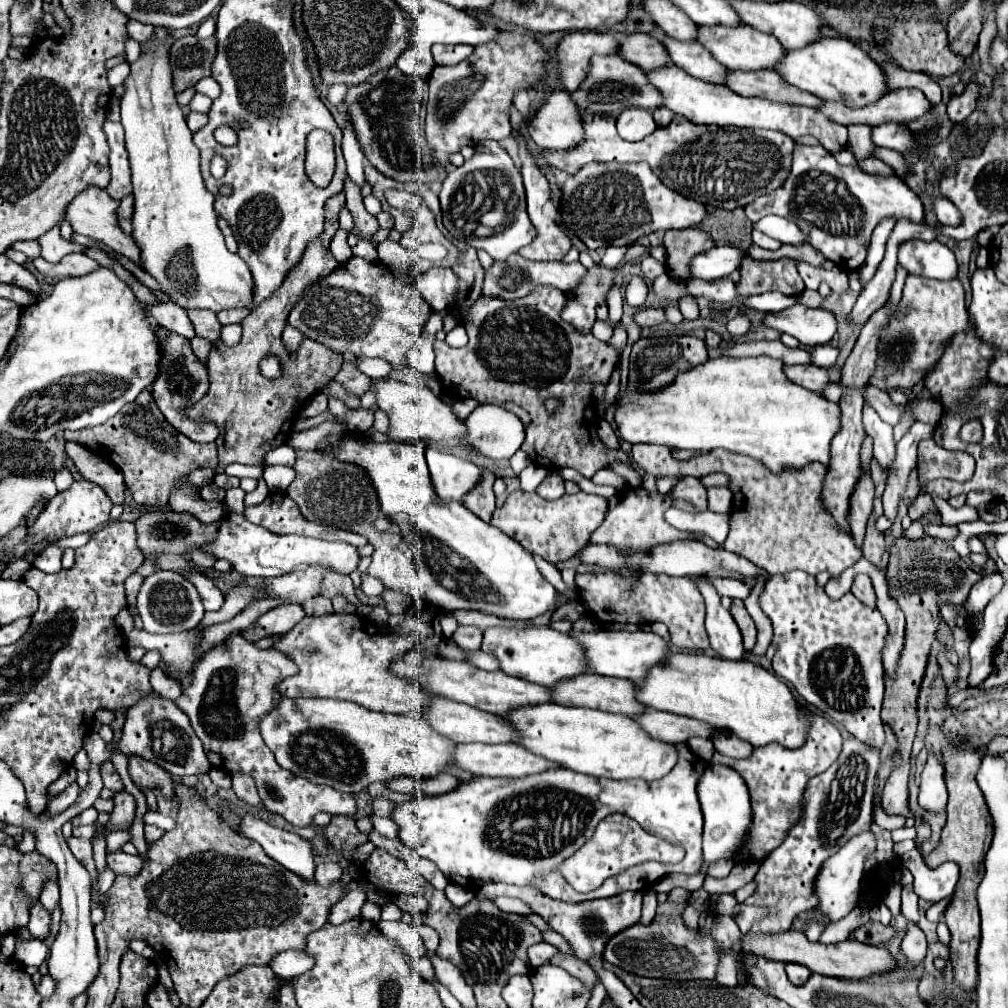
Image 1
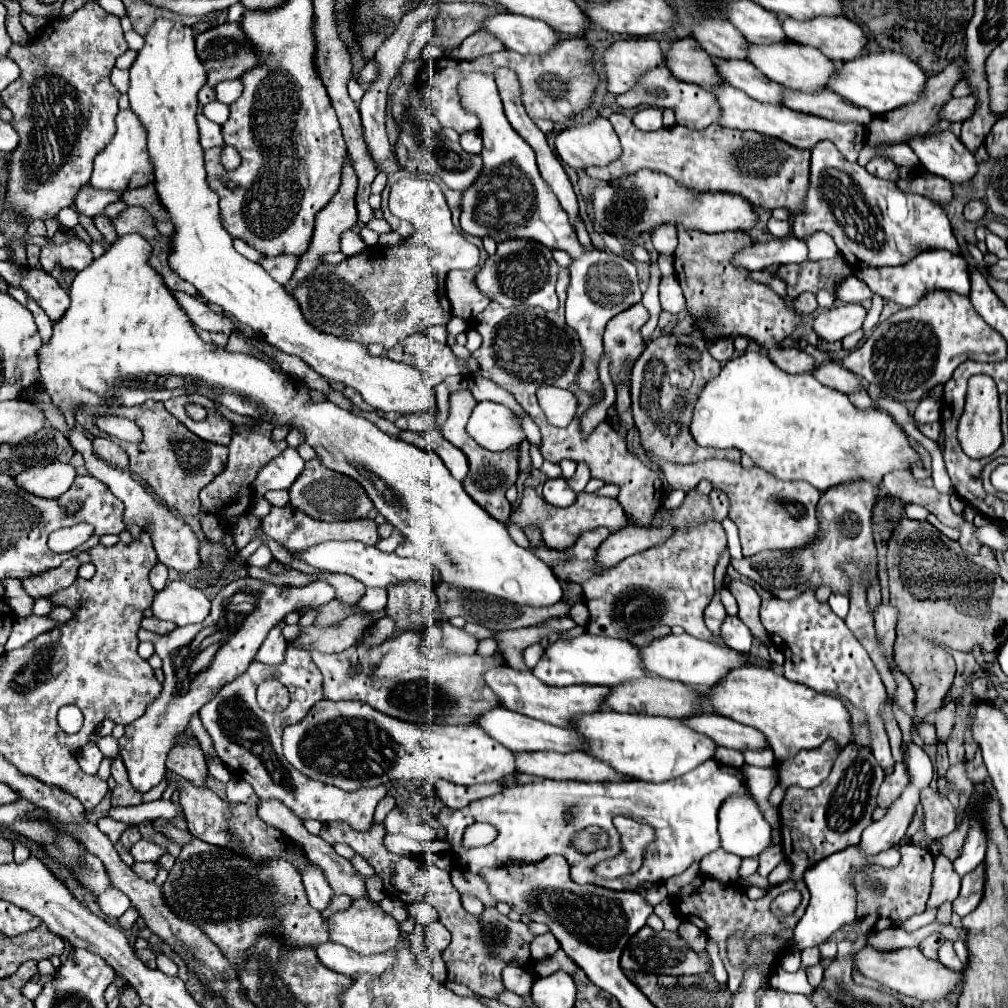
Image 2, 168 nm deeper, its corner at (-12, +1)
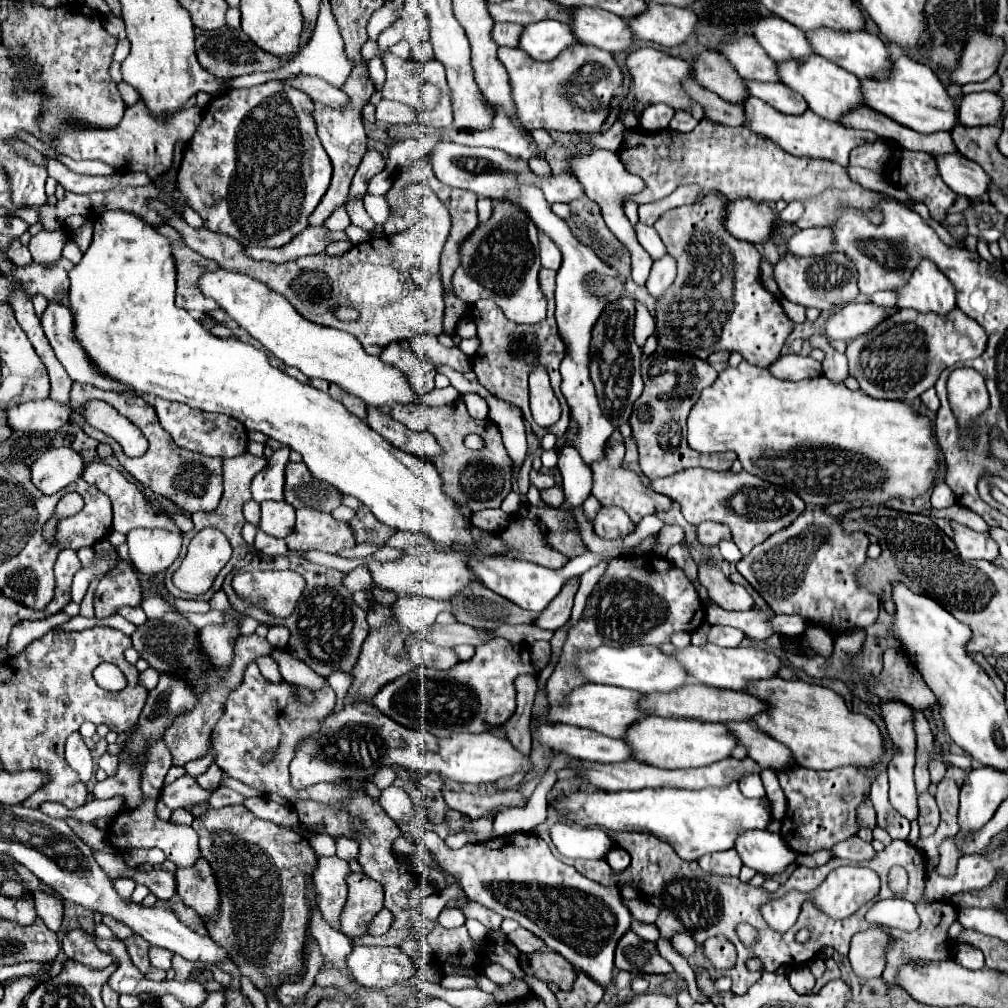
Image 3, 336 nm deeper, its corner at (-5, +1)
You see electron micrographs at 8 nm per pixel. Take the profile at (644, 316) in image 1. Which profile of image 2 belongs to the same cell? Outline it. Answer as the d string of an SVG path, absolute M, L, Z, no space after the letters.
M636 304L608 322L604 332L604 350L610 356L610 376L614 382L618 382L618 378L626 378L622 362L630 358L630 336L638 334L648 318L650 312L642 304Z

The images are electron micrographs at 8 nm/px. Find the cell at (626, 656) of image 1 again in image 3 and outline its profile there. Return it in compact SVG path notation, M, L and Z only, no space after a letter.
M705 644L699 648L687 646L677 650L673 658L687 670L691 680L707 684L707 686L715 686L715 688L729 688L729 690L745 690L745 686L753 680L765 680L765 678L777 676L781 668L781 660L773 652L767 652L757 646L747 646L747 648L743 646L719 648L713 644Z

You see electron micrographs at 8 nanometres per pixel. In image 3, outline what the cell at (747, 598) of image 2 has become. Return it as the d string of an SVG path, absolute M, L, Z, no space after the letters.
M701 560L699 564L699 582L707 588L709 598L725 610L751 610L753 598L741 584L733 584L717 564Z

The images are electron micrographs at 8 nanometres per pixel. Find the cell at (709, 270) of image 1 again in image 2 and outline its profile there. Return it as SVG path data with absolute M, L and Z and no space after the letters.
M786 236L772 242L754 242L738 250L732 256L730 264L734 268L744 268L744 270L768 270L774 266L804 262L804 260L808 260L806 244L794 236Z

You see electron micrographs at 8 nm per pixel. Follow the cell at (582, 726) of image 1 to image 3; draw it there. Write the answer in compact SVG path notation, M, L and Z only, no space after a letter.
M647 716L641 722L635 722L635 726L631 726L631 730L627 732L625 742L633 748L633 758L637 762L669 770L709 766L713 762L729 758L737 746L737 738L729 732L725 724L684 718L661 718L661 716Z

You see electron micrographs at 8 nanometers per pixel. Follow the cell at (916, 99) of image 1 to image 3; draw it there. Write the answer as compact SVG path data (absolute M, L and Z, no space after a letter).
M995 92L965 94L959 106L959 118L965 126L993 126L1003 116L1003 98Z

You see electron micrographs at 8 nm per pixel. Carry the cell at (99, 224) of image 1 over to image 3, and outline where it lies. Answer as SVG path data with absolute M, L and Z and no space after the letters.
M165 224L159 226L159 232L167 236L173 244L173 254L177 260L177 308L185 308L189 312L203 312L209 314L211 310L219 310L219 304L211 298L205 298L203 292L199 292L199 276L209 270L219 270L221 266L213 260L203 258L195 250L187 248L181 234L175 232L173 226Z

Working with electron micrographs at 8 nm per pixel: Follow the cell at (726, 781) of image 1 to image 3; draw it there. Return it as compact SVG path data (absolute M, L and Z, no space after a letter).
M745 830L739 834L735 848L745 866L767 876L783 874L797 858L797 852L793 852L777 832Z

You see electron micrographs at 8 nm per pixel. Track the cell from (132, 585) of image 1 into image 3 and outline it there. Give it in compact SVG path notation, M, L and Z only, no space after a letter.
M134 529L127 534L129 556L145 576L165 572L181 551L182 536L166 529Z

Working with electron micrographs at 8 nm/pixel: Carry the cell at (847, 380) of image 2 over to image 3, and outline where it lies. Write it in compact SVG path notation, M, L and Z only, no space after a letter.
M801 354L779 356L771 366L767 366L767 370L771 372L771 376L781 378L781 380L803 380L803 378L823 374L821 362L809 356L801 356Z

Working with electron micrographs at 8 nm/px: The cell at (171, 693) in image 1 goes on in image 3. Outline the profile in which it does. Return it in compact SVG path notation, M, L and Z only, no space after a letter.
M148 668L140 673L139 683L148 691L154 689L159 681L159 673L152 668Z

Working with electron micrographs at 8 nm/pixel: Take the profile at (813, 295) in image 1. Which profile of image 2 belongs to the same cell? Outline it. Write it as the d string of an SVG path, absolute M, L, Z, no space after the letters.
M802 292L802 294L794 300L794 308L796 308L796 312L800 312L800 314L812 314L812 312L818 308L816 294L812 294L812 292Z

